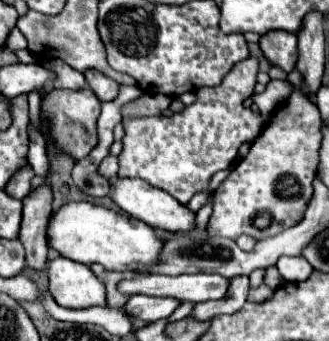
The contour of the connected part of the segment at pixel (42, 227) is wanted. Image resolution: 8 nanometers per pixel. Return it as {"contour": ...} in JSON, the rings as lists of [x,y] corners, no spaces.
{"contour":[[[42,185],[34,189],[28,197],[24,197],[24,211],[18,239],[26,249],[26,267],[32,271],[44,271],[48,261],[48,245],[46,245],[46,225],[52,213],[52,187]]]}

